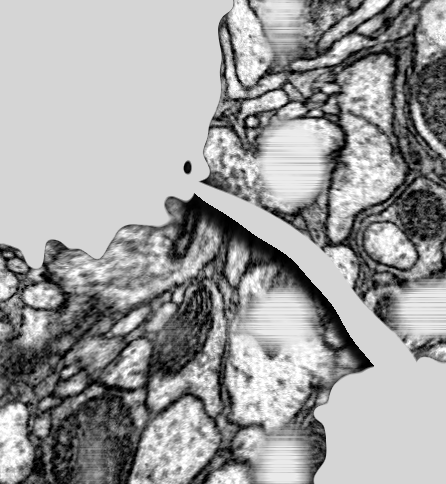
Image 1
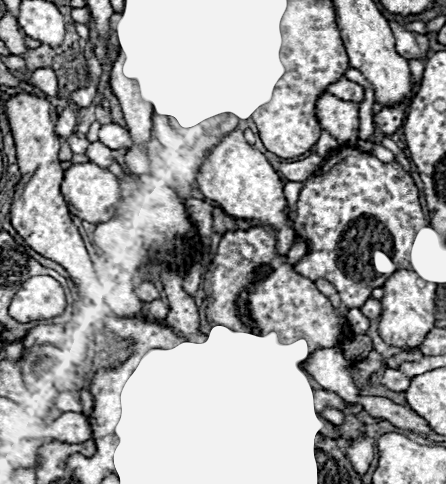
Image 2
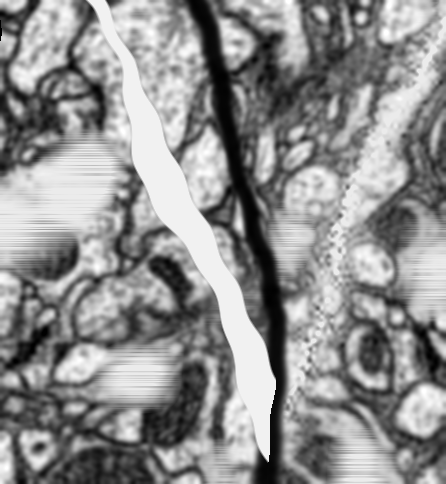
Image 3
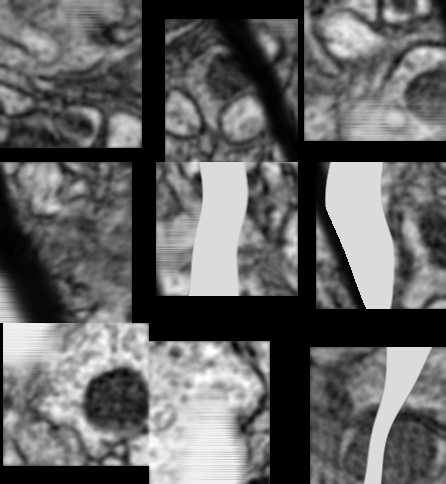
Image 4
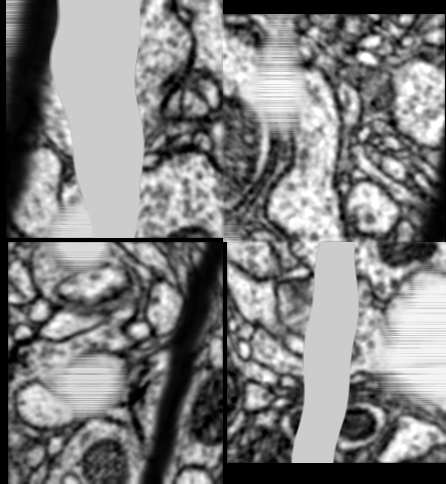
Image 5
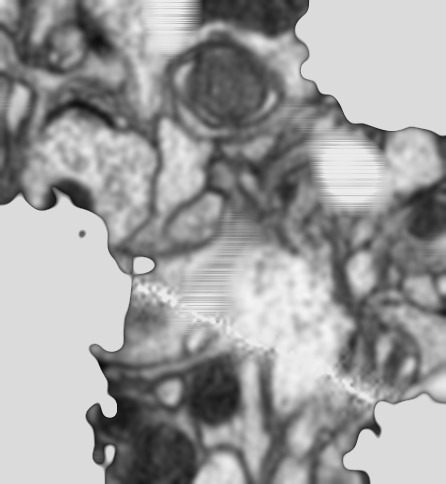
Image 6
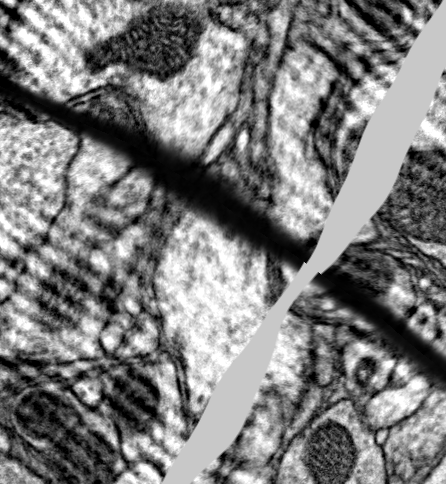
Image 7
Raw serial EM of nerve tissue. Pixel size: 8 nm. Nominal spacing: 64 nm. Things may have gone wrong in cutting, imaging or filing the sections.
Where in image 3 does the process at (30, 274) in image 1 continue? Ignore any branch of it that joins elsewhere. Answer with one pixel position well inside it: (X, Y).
(48, 317)

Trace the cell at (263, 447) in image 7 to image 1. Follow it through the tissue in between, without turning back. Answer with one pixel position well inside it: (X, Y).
(251, 445)

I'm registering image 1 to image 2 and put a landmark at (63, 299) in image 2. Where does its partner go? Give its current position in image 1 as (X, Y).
(365, 242)

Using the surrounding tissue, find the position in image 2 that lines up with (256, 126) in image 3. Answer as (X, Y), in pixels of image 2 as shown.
(152, 123)

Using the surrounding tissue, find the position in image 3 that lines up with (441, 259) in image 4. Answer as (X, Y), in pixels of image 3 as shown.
(192, 429)

